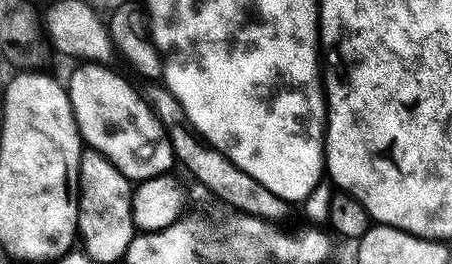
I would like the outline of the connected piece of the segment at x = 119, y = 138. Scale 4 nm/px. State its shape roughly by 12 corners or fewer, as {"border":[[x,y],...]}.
{"border":[[108,65],[67,81],[82,143],[134,184],[173,149],[144,93]]}

